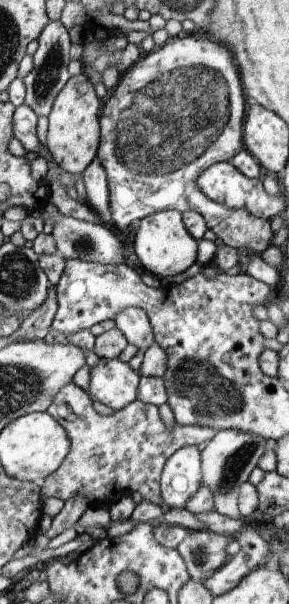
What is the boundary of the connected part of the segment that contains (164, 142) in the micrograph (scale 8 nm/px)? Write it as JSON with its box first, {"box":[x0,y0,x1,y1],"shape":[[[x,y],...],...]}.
{"box":[97,33,272,254],"shape":[[[193,33],[172,37],[161,47],[146,53],[141,61],[121,75],[117,86],[110,92],[102,114],[101,150],[97,157],[104,166],[109,186],[107,219],[114,222],[118,230],[125,231],[134,220],[155,212],[195,210],[202,214],[207,227],[217,238],[229,247],[248,248],[260,254],[272,245],[271,219],[256,218],[246,210],[228,210],[202,194],[196,184],[203,170],[230,161],[244,148],[242,133],[249,101],[234,56],[224,44],[209,36],[196,38]]]}

